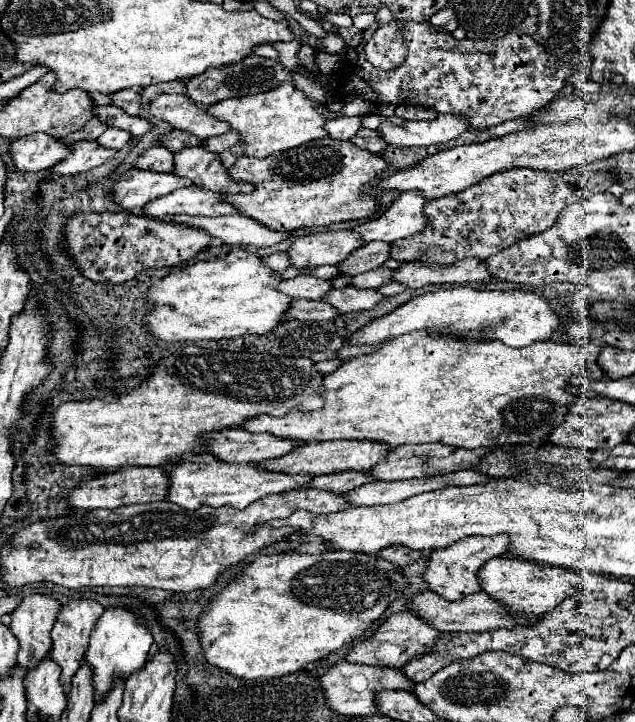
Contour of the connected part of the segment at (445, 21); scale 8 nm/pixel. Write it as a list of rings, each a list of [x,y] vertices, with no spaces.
[[[445,6],[441,12],[431,16],[431,24],[435,24],[437,28],[443,28],[447,32],[453,32],[457,28],[457,14],[455,14],[453,6]]]

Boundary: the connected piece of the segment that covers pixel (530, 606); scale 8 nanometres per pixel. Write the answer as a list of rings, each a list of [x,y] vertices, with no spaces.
[[[519,556],[491,558],[479,570],[479,580],[481,580],[483,592],[487,592],[489,596],[493,596],[501,604],[505,604],[507,610],[517,614],[521,624],[525,624],[525,626],[533,624],[533,620],[529,616],[541,618],[545,612],[555,608],[567,596],[579,594],[579,590],[583,590],[581,572],[565,570],[565,568],[559,568],[559,566],[547,566],[547,564],[531,562],[531,560],[523,560]]]

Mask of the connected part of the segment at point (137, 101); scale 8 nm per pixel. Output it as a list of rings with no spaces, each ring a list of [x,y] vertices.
[[[139,88],[119,90],[111,98],[113,98],[113,106],[123,108],[131,116],[141,116],[141,90]]]

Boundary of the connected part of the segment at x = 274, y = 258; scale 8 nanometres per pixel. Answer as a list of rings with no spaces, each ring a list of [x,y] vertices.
[[[275,252],[271,256],[265,256],[263,260],[267,266],[271,266],[277,272],[283,272],[285,268],[289,268],[289,254],[287,252]]]

